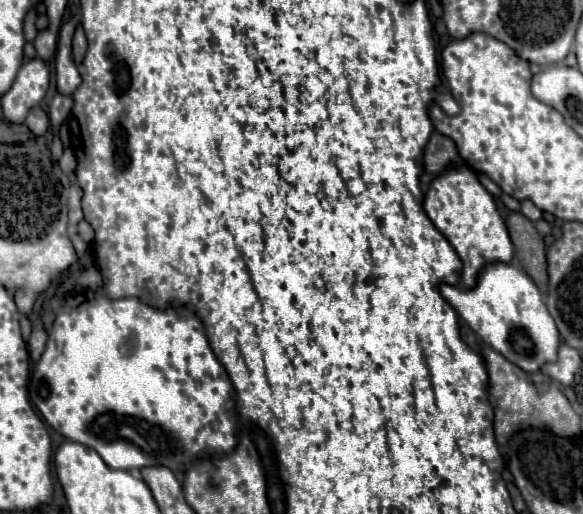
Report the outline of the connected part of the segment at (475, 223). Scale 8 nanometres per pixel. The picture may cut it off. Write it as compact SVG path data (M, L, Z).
M451 168L439 174L425 192L423 208L431 222L445 234L445 238L457 250L463 262L459 286L471 286L483 262L495 262L495 258L499 258L499 262L509 262L513 258L513 244L507 226L495 206L495 200L477 180L471 168Z

